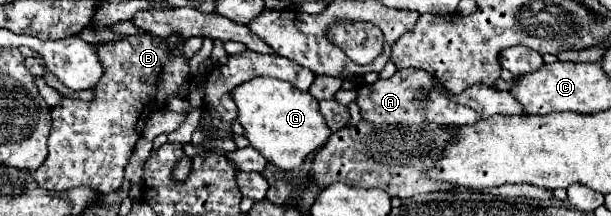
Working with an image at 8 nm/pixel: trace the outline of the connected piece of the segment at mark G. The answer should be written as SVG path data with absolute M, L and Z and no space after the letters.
M255 77L255 79L239 85L233 91L233 99L235 99L237 109L239 109L239 119L237 121L245 127L245 137L251 141L251 147L261 151L263 157L271 165L277 165L279 169L287 171L287 169L299 167L307 159L307 155L311 155L317 149L321 149L327 143L329 135L331 135L331 129L327 127L325 117L319 111L319 101L311 93L307 93L307 91L305 93L297 91L287 81L273 79L273 77Z

